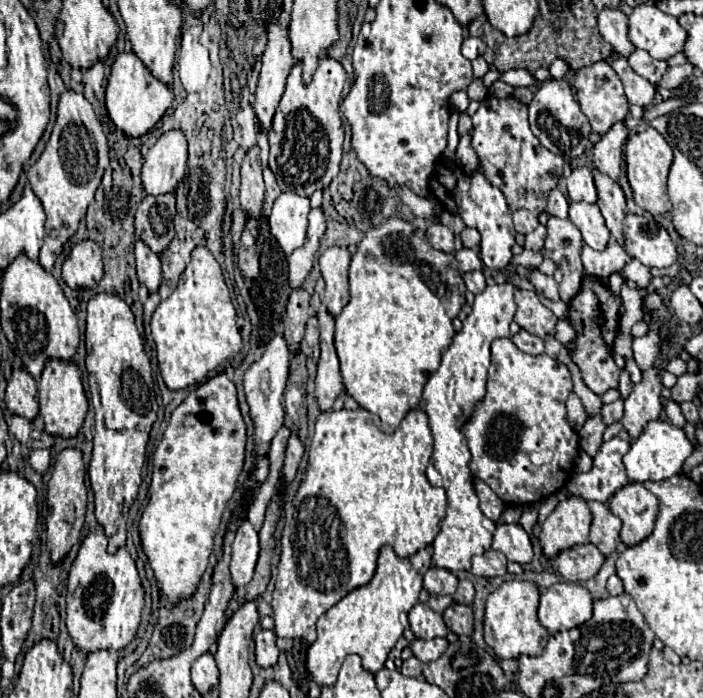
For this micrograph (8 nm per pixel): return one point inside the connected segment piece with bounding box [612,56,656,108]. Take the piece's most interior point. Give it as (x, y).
(639, 91)

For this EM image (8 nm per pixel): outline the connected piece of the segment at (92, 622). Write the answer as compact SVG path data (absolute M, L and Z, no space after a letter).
M96 528L88 538L84 538L68 578L66 628L74 646L84 654L126 648L136 636L140 612L144 608L144 588L128 550L120 548L112 556L106 552L106 546L108 540L104 530Z

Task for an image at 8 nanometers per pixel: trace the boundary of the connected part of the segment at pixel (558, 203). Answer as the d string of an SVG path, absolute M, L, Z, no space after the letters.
M554 188L550 192L550 196L548 196L546 214L548 216L556 216L556 218L568 218L568 200L558 188Z

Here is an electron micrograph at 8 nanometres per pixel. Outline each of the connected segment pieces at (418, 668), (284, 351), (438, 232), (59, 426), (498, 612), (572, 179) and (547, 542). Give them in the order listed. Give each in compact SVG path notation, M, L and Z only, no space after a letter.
M412 656L412 658L408 658L408 660L404 660L404 664L402 664L402 668L400 668L400 672L404 674L404 676L412 676L412 678L420 678L422 676L422 668L424 668L424 664L416 658L416 656Z
M276 334L268 350L262 354L260 360L256 360L250 370L244 376L244 390L246 400L250 404L250 414L254 420L254 442L256 442L256 454L266 454L270 448L270 440L278 432L278 428L284 424L284 408L282 408L282 394L288 380L288 366L290 366L290 350L282 334Z
M432 224L426 228L426 238L432 244L432 248L442 250L442 252L454 252L454 234L448 226L444 224Z
M62 360L46 362L46 368L38 382L38 400L40 400L40 416L44 418L44 426L50 436L74 438L80 432L84 416L88 412L88 400L84 394L80 370L74 362L62 362Z
M512 580L504 582L496 592L488 596L484 614L484 640L494 650L498 660L516 660L522 654L540 656L548 642L548 630L538 622L538 588L532 582Z
M582 166L572 170L566 182L568 182L568 196L572 202L594 202L598 198L590 168Z
M572 496L560 502L542 524L540 544L544 556L552 560L562 550L568 550L578 544L586 544L590 522L592 522L592 514L584 498Z

